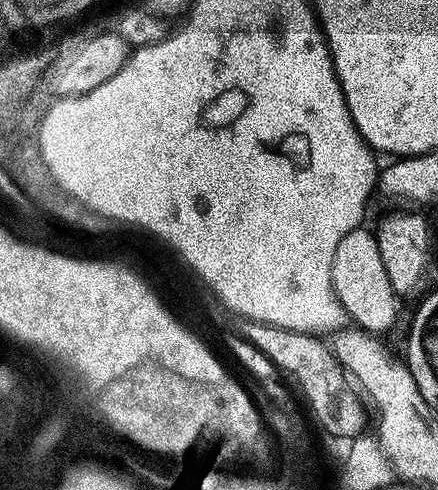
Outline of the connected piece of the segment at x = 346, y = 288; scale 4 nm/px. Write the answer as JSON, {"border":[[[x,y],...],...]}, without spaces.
{"border":[[[361,226],[350,230],[338,250],[334,250],[332,263],[332,289],[348,311],[351,323],[363,331],[373,334],[384,334],[384,331],[396,320],[396,291],[386,278],[386,266],[382,266],[382,254],[378,254],[378,242],[367,227]]]}

